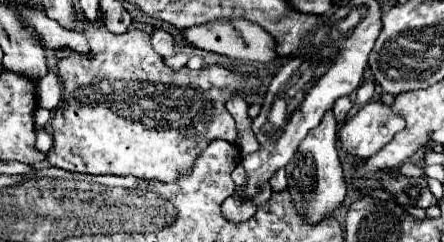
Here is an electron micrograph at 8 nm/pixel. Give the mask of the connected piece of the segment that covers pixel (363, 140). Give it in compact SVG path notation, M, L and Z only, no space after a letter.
M372 100L340 126L340 148L350 156L370 158L402 128L404 118L396 116L392 108L384 106L380 100Z

